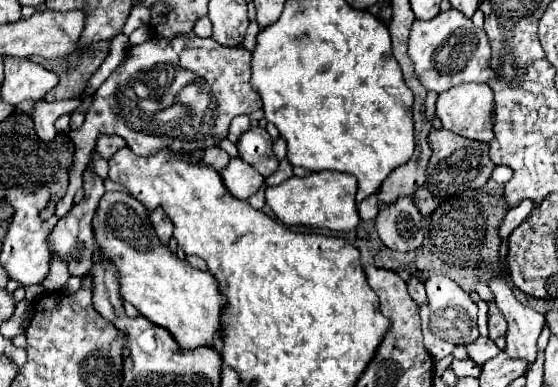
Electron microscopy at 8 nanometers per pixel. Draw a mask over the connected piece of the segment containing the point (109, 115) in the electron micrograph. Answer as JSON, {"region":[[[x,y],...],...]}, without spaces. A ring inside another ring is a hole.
{"region":[[[194,33],[174,37],[172,41],[160,41],[152,37],[142,45],[130,47],[124,63],[120,63],[120,67],[100,85],[100,89],[92,97],[94,97],[94,103],[86,113],[84,125],[78,131],[68,133],[68,137],[76,145],[76,155],[72,165],[70,187],[64,195],[64,201],[58,201],[56,205],[58,217],[64,217],[70,211],[76,191],[82,187],[82,171],[86,167],[86,159],[94,149],[94,141],[98,135],[110,133],[110,135],[124,137],[128,147],[136,155],[156,153],[158,149],[164,149],[164,147],[192,153],[196,149],[208,149],[220,143],[228,135],[228,127],[234,117],[250,115],[262,107],[260,95],[250,87],[250,51],[244,47],[228,49],[212,39],[200,39]],[[178,71],[190,71],[196,77],[196,81],[208,85],[210,105],[204,111],[202,123],[196,123],[194,127],[184,127],[186,123],[178,127],[174,127],[172,123],[150,123],[148,113],[140,107],[140,103],[150,99],[150,101],[162,103],[164,107],[166,93],[170,91],[174,83],[174,75]]]}

